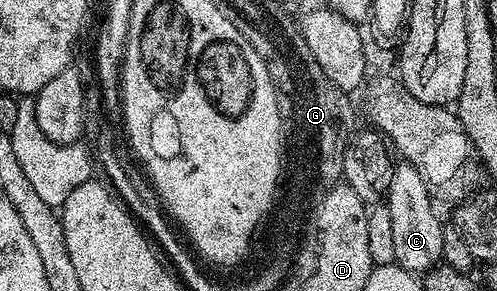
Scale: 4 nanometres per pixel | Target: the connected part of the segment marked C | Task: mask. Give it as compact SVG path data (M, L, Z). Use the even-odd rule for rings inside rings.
M402 160L395 163L394 170L387 179L385 194L384 204L389 208L392 221L396 264L417 274L428 272L441 261L444 226L436 216L434 201L427 186L420 179L416 168Z

